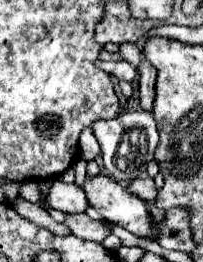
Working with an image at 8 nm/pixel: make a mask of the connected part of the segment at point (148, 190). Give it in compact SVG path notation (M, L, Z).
M146 171L140 173L140 175L130 183L128 189L134 191L134 195L138 195L138 197L144 199L144 201L154 201L154 199L156 199L156 193L158 193L158 189L156 189L156 185L154 185L154 179L152 179Z

